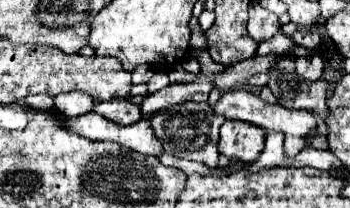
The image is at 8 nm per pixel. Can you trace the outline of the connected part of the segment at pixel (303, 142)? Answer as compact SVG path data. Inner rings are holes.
M243 89L223 93L221 99L219 99L219 103L213 107L213 111L217 115L223 115L225 119L237 119L237 121L245 121L245 123L257 125L261 129L273 129L273 131L283 133L283 137L285 137L285 155L287 157L295 157L299 151L303 151L309 145L307 143L307 137L317 129L315 117L309 111L289 109L289 107L283 107L279 103L269 105L259 95L253 95L253 93L243 91Z

